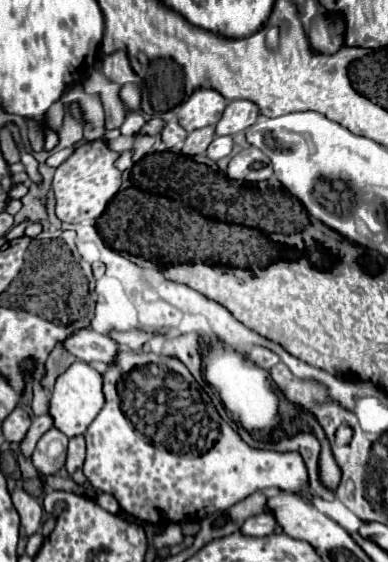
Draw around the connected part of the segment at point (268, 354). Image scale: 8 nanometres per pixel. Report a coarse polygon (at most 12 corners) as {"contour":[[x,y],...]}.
{"contour":[[261,346],[247,354],[265,370],[279,362],[277,354]]}

